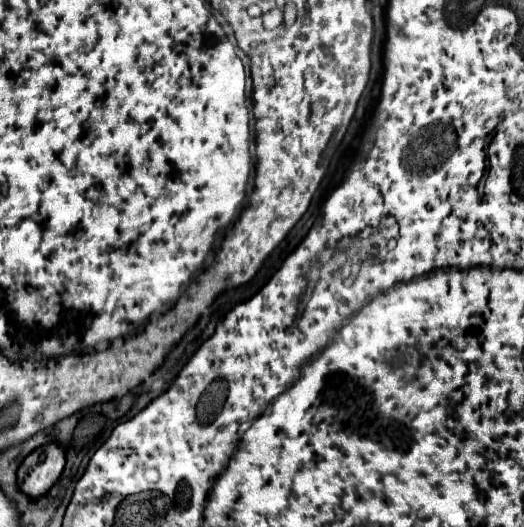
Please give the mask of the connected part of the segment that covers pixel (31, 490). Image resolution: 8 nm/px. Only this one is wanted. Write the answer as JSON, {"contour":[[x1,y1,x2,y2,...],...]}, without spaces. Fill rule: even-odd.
{"contour":[[46,443,32,451,18,469,18,485,26,495,42,497,58,481,66,463,60,443]]}

